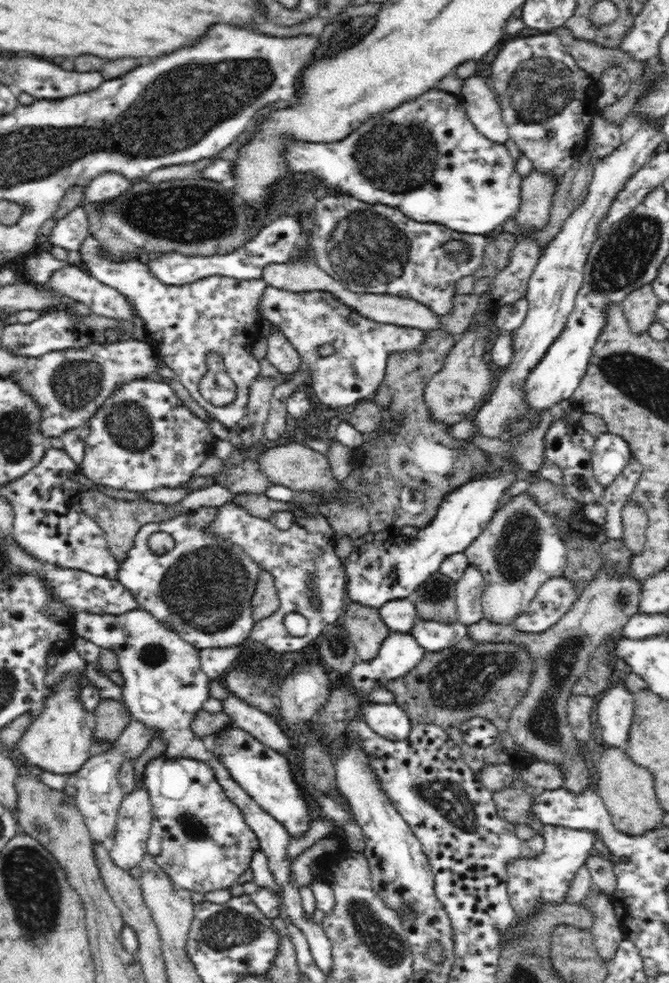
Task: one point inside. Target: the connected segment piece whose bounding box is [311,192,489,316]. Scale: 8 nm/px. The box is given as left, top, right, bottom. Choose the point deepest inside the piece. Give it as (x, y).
(371, 249)

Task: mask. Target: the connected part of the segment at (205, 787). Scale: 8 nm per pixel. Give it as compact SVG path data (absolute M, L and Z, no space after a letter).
M155 757L144 770L144 788L148 791L152 820L147 854L178 887L194 892L229 889L240 875L250 867L252 857L261 851L258 835L248 826L242 809L226 795L210 764L190 757Z

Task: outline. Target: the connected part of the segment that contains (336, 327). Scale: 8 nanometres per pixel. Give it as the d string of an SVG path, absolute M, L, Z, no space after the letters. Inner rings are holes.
M267 286L264 296L260 298L259 311L264 320L268 320L279 334L283 334L290 346L299 354L300 371L308 371L310 375L308 385L312 385L316 396L324 404L339 410L342 408L348 411L362 398L379 392L385 385L387 359L395 355L403 355L405 351L416 350L425 340L425 331L422 329L374 322L347 306L332 292L327 291L292 292ZM325 342L332 343L336 349L336 352L327 358L320 357L316 352L317 346Z

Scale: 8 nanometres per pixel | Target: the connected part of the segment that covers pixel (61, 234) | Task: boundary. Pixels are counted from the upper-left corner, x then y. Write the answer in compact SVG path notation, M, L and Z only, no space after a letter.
M79 205L73 211L59 218L52 228L49 242L52 247L76 253L80 244L90 236L88 217Z

